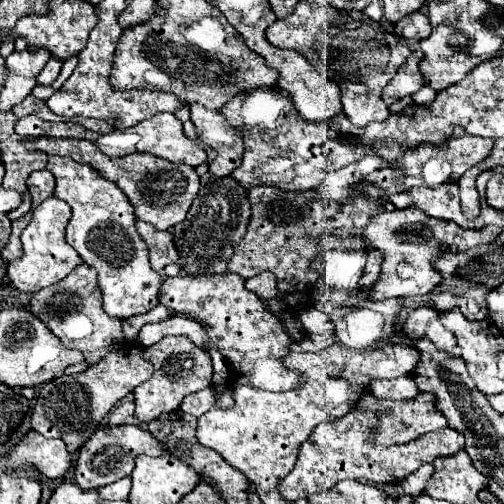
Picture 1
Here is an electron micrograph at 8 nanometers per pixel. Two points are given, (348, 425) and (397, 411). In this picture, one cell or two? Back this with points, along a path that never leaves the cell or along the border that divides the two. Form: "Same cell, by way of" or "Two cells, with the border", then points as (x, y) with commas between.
Two cells, with the border (355, 409), (378, 416), (379, 426), (374, 432), (374, 438), (378, 445), (401, 445), (417, 439)

